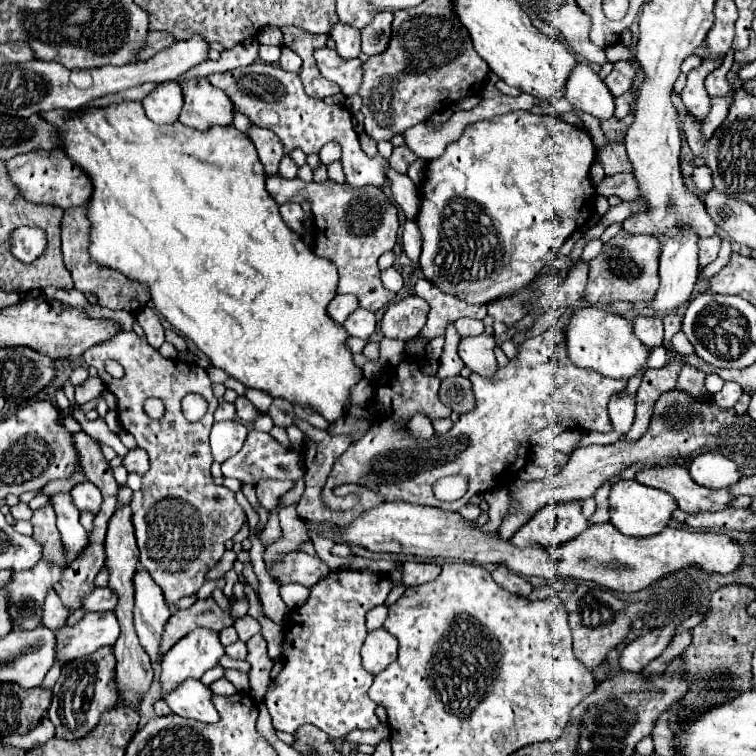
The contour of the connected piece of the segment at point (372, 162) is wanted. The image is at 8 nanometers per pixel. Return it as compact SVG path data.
M255 62L251 66L235 68L231 72L211 74L209 82L221 88L229 96L229 100L233 102L233 112L245 114L259 128L273 130L281 138L287 154L295 148L301 148L305 154L311 154L311 152L319 152L327 142L339 142L343 148L343 170L345 170L347 184L357 188L367 184L383 188L387 184L387 176L385 176L387 160L381 154L369 158L363 152L357 132L353 130L351 112L341 104L325 104L319 98L307 96L301 78L297 74L285 72L273 64Z

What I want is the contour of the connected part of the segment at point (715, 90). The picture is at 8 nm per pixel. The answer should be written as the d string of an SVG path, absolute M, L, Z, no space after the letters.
M730 48L723 60L723 64L707 76L707 80L705 80L705 88L707 88L707 94L709 94L711 98L717 98L717 96L729 96L731 86L727 84L725 74L728 73L734 63L733 55L734 50Z

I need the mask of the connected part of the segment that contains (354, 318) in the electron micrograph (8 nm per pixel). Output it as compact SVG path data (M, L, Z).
M357 308L355 312L349 314L349 318L343 322L343 328L349 336L355 336L355 338L363 338L367 340L375 328L377 328L377 320L375 320L375 314L365 310L365 308Z

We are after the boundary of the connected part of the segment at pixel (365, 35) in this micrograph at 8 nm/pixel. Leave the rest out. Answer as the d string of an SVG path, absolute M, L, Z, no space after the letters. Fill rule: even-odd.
M381 12L375 16L371 24L367 24L367 28L361 30L363 52L367 56L375 56L383 52L383 48L387 48L391 38L391 20L393 20L391 12Z

